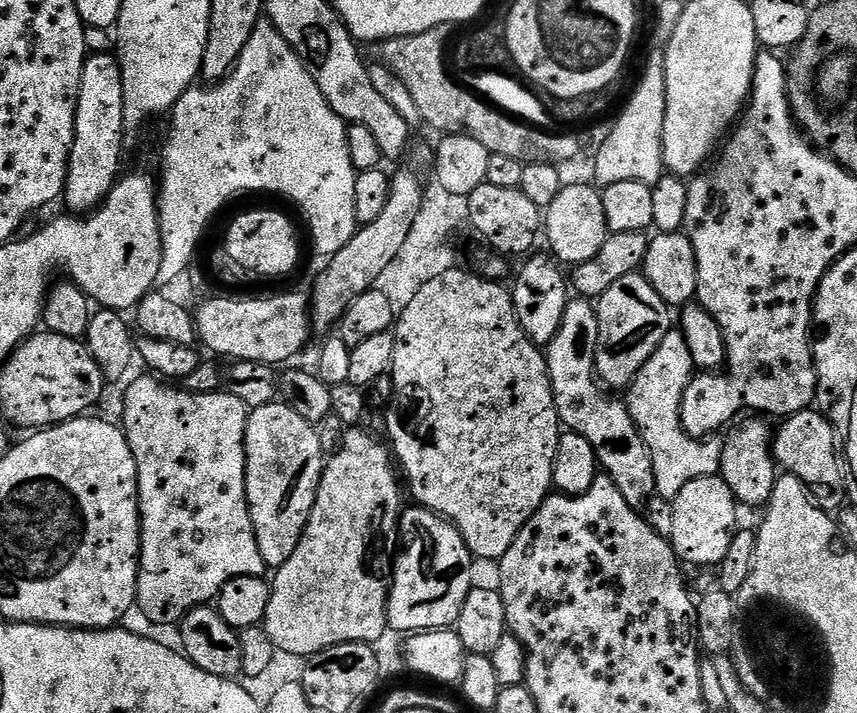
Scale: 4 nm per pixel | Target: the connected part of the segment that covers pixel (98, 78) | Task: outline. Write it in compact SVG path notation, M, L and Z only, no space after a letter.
M100 52L89 55L84 62L82 82L78 94L78 106L74 118L74 146L70 150L68 173L64 183L63 203L68 203L67 211L72 214L91 214L100 207L108 191L121 175L120 156L124 151L124 95L122 94L122 70L115 55Z

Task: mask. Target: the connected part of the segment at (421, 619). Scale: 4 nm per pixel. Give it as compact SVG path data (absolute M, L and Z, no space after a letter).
M419 506L405 507L400 514L398 545L400 553L395 553L391 561L392 575L388 585L388 627L394 633L436 632L440 628L451 629L458 614L462 614L462 602L474 587L472 580L472 551L466 546L460 531L448 523L443 516L437 516L428 508Z

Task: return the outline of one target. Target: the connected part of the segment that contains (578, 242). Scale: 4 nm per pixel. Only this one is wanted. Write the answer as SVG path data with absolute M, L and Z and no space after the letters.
M593 185L564 186L564 189L550 202L550 206L542 216L542 232L548 235L551 255L561 265L575 266L582 262L590 262L609 236L606 210L602 210L600 192Z

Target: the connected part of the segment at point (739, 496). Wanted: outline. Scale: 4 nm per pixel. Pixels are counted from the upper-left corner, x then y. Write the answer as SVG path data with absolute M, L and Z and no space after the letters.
M741 419L731 429L733 432L729 434L728 441L726 439L723 441L720 449L720 471L718 475L724 479L726 486L730 486L737 505L744 507L745 504L748 508L760 510L770 502L770 494L774 494L778 475L776 458L772 455L774 432L771 427L768 429L769 421L767 419L744 419Z

